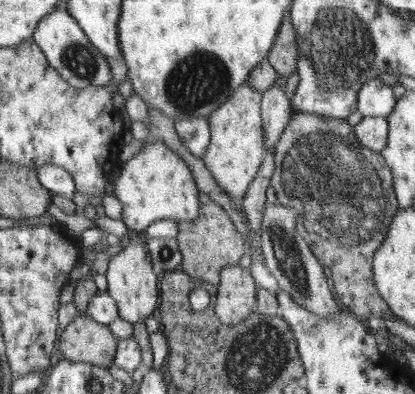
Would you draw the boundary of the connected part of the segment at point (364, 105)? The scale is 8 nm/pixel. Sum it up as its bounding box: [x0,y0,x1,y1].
[355,78,397,118]

